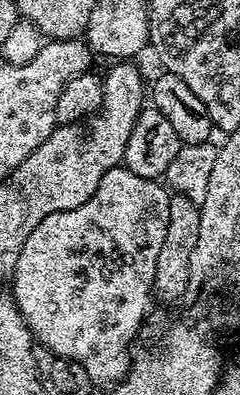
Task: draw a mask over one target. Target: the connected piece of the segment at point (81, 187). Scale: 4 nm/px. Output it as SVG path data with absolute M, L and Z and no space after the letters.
M131 61L111 65L107 75L102 76L103 106L99 108L97 117L56 126L39 146L39 155L51 155L51 183L55 183L55 179L63 179L63 171L67 171L67 211L77 209L77 205L99 188L101 177L105 177L111 167L123 163L129 133L133 133L133 125L145 106L145 83L143 87L143 75L135 65Z

